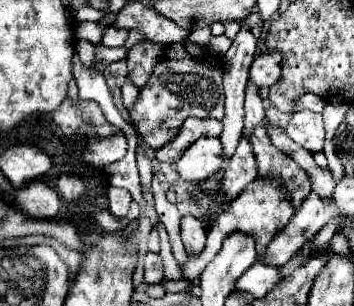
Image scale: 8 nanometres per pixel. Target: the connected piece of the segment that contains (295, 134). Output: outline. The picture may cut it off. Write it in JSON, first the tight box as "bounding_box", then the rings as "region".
{"bounding_box":[286,111,324,153],"region":[[[296,111],[286,129],[288,137],[308,149],[310,153],[322,151],[324,145],[324,123],[322,115],[314,111]]]}

